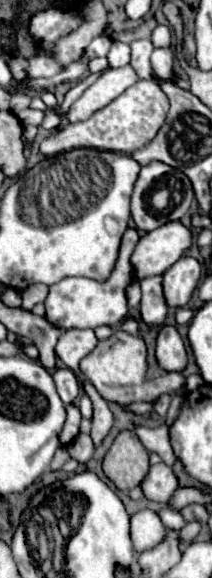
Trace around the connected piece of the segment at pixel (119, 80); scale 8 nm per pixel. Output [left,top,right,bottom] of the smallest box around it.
[68,65,138,123]

